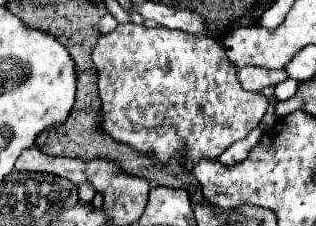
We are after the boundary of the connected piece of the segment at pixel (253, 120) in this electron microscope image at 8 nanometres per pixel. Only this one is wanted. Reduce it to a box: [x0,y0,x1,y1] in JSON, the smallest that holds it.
[91,23,267,163]

